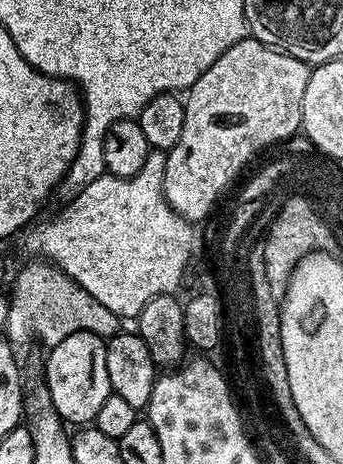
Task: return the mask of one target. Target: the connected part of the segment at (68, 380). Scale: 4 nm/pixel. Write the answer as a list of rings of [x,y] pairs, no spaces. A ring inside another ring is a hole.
[[[77,331],[46,352],[48,355],[45,385],[49,389],[53,409],[57,409],[64,424],[90,424],[97,417],[105,397],[113,394],[109,385],[109,369],[105,366],[106,352],[105,339],[89,331]]]

